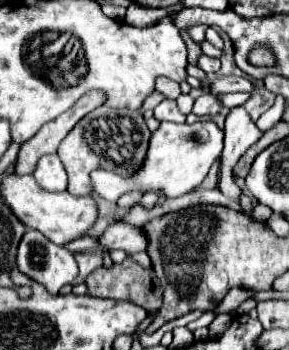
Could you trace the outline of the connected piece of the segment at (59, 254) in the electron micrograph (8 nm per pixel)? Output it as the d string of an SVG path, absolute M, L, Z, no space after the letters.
M27 230L17 250L19 270L43 284L51 294L77 278L75 256L63 246L55 246L37 230Z

